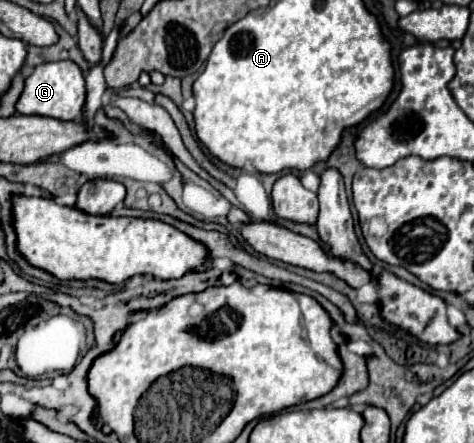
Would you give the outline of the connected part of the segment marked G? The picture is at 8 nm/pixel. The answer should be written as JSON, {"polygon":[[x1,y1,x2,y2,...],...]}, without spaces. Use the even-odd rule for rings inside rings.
{"polygon":[[72,61,42,63,32,71,30,77,26,77,24,91,16,101,16,111,20,115,44,115,62,121,80,121,84,97,86,97,84,77,76,63]]}

